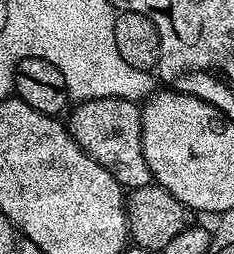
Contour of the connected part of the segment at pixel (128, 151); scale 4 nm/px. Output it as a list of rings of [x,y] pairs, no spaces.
[[[122,97],[116,99],[92,99],[75,104],[69,110],[70,121],[68,128],[71,135],[76,139],[76,143],[96,163],[104,166],[109,173],[114,174],[115,179],[122,184],[123,190],[133,191],[151,184],[150,168],[144,159],[142,150],[142,110],[133,101],[125,101]]]

